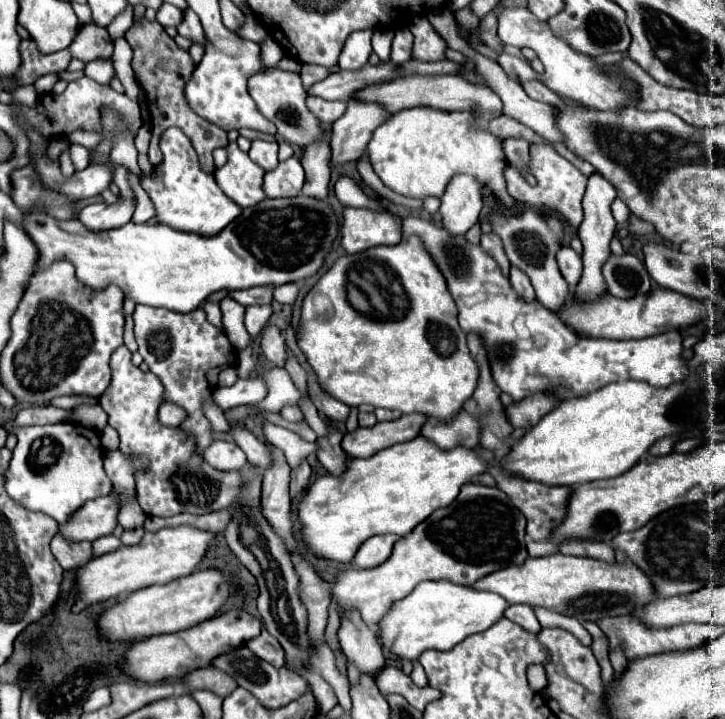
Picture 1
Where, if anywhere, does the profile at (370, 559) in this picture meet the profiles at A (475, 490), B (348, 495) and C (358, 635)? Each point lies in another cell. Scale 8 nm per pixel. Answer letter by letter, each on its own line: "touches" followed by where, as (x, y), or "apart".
A: touches (379, 563)
B: touches (373, 536)
C: apart

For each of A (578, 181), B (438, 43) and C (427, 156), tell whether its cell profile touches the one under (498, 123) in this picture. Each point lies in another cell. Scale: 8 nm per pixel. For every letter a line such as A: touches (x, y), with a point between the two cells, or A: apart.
A: touches (539, 142)
B: apart
C: touches (492, 134)

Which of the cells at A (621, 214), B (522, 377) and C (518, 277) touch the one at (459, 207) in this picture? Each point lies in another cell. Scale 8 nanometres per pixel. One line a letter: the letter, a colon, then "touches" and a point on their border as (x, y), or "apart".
A: apart
B: touches (449, 231)
C: apart

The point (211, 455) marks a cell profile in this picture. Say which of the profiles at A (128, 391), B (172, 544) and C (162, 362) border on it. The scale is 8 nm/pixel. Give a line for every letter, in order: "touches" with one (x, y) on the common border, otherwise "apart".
A: touches (218, 470)
B: apart
C: touches (207, 447)

